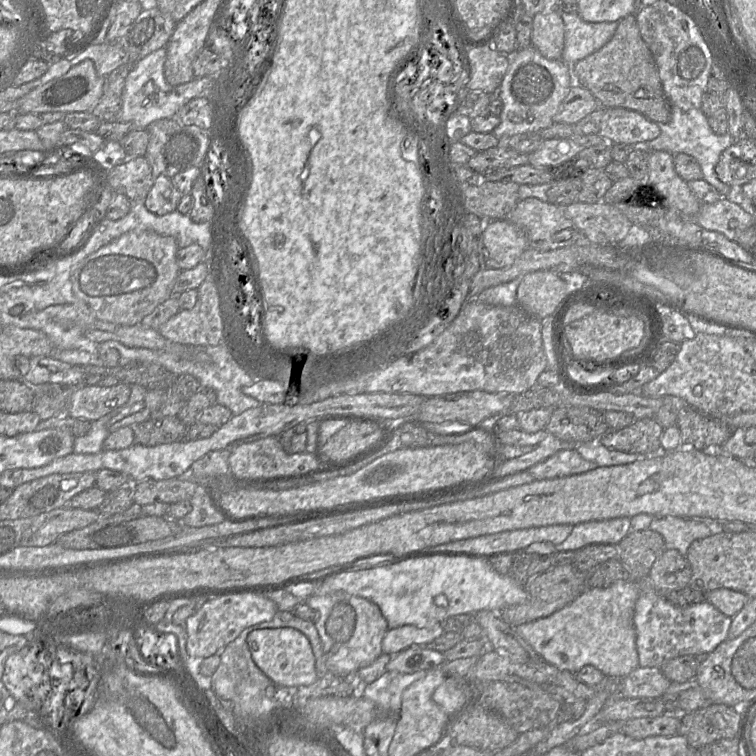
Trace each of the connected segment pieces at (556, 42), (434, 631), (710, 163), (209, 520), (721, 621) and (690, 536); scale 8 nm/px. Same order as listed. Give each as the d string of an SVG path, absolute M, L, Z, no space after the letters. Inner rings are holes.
M557 10L540 12L533 17L531 45L548 59L562 60L564 22Z
M440 624L425 628L405 625L389 629L382 641L382 651L396 655L413 645L431 644L444 633L445 629Z
M672 107L671 118L668 123L659 124L660 135L647 143L650 151L668 151L671 154L685 153L694 157L700 164L703 177L708 183L714 186L722 197L730 192L730 185L719 180L715 172L715 166L722 152L735 143L735 139L730 133L718 135L711 129L708 118L701 108L683 111L678 107Z
M199 484L190 499L191 510L177 521L184 528L200 528L214 525L225 520L226 515L215 504L208 489Z
M649 575L638 584L640 594L635 603L633 623L639 667L660 668L665 661L680 656L709 654L728 639L732 618L725 616L709 602L679 607L666 601L650 585Z
M676 516L654 517L649 528L663 537L666 549L677 550L684 557L692 542L714 534L714 528L703 522Z

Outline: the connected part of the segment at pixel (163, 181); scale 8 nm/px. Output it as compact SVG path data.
M160 174L144 199L148 211L156 215L165 215L176 210L182 194L173 186L165 174Z

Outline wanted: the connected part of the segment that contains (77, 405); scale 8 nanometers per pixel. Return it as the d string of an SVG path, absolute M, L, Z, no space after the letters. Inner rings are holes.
M84 383L69 398L67 417L96 421L126 404L130 394L131 386L126 383L109 387Z

